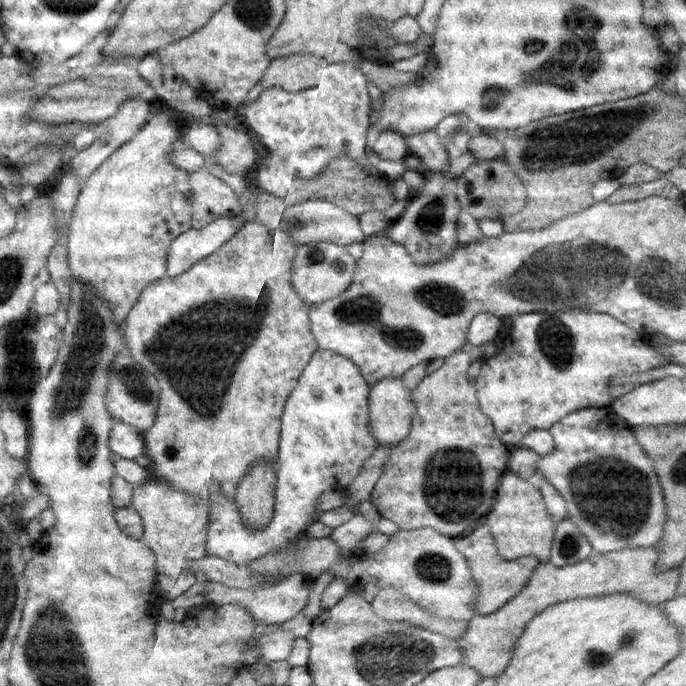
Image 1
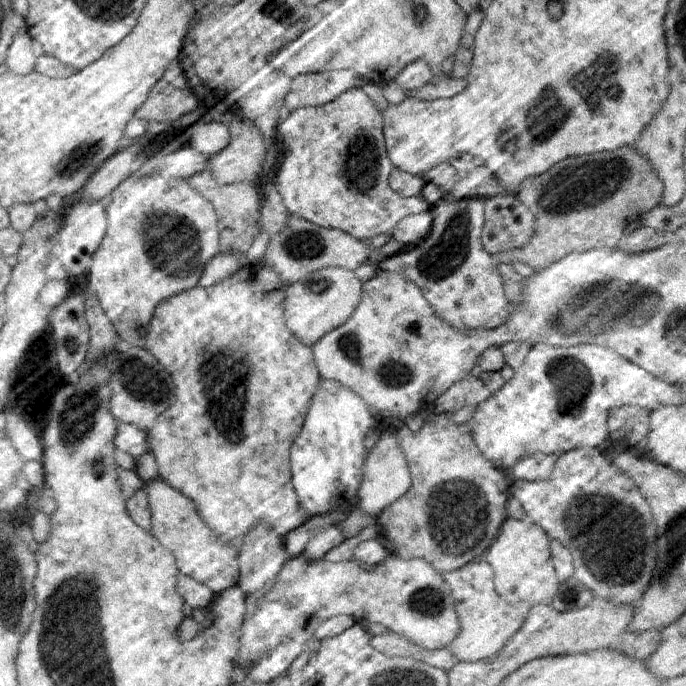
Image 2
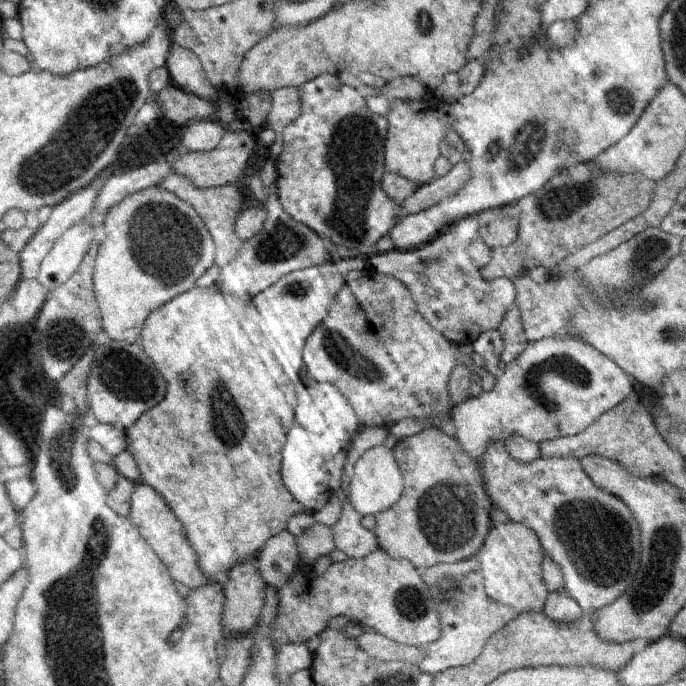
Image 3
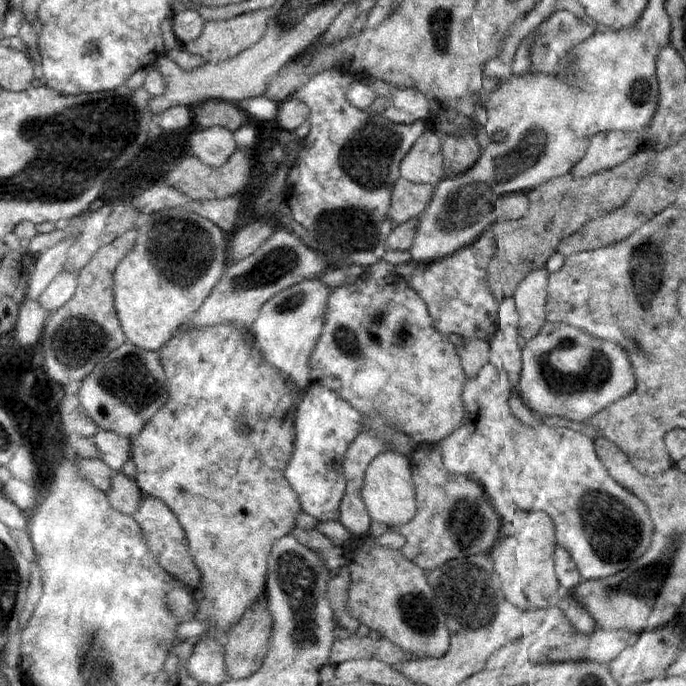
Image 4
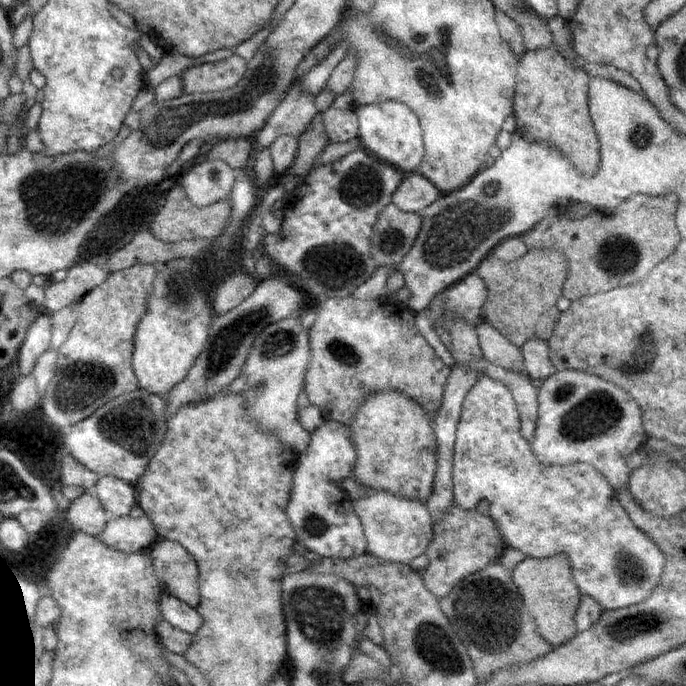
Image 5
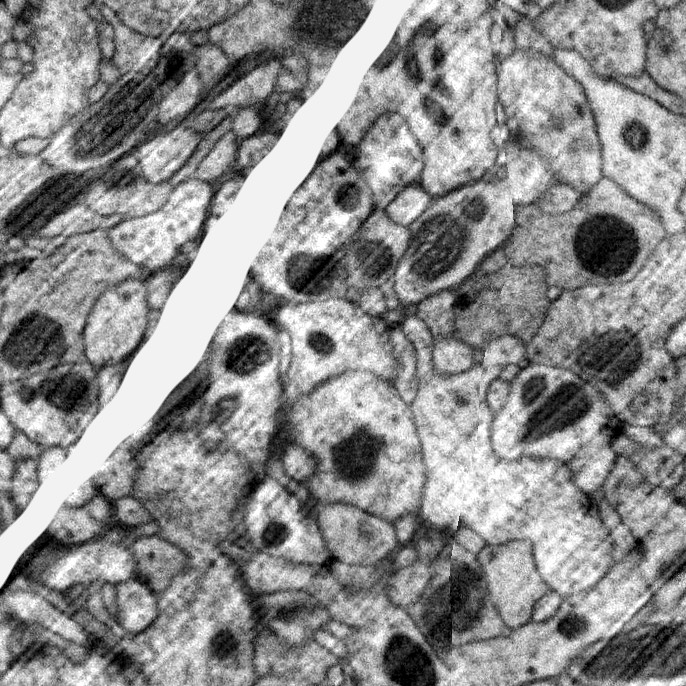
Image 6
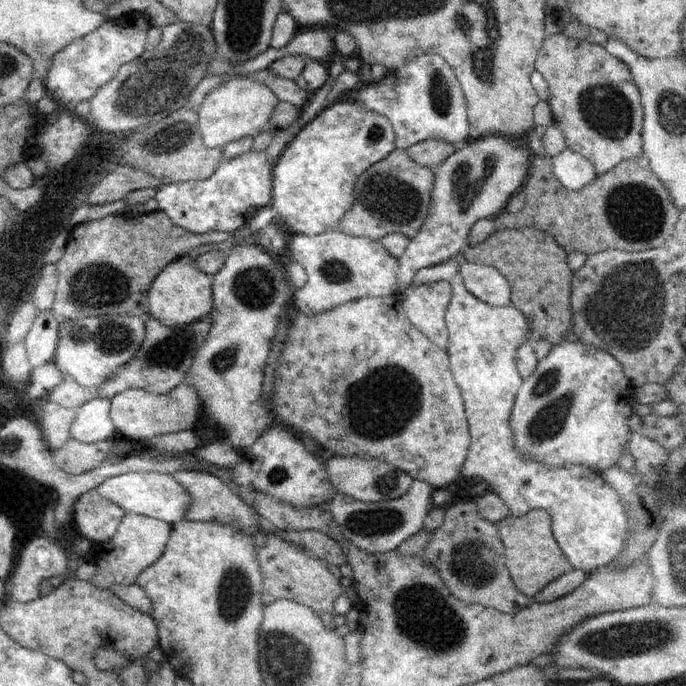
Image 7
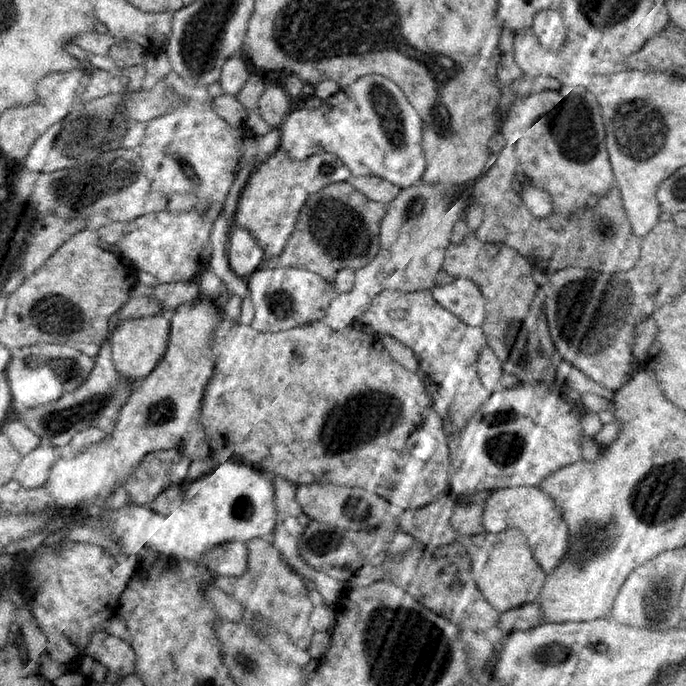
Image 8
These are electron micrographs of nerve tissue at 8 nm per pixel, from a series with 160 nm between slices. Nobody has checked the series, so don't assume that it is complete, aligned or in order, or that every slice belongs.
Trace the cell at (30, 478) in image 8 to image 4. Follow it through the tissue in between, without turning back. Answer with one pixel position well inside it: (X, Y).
(116, 449)

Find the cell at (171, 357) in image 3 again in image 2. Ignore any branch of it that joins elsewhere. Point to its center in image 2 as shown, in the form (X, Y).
(244, 382)

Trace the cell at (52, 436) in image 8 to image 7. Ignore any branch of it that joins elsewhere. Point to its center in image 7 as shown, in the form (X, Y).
(165, 360)

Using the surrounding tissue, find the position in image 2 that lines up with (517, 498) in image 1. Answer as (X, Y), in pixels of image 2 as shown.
(531, 535)

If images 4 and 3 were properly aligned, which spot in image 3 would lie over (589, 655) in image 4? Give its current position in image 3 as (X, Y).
(569, 676)

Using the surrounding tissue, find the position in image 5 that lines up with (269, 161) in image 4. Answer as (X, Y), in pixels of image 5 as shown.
(266, 195)

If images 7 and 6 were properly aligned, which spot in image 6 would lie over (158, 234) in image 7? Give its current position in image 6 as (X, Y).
(88, 277)

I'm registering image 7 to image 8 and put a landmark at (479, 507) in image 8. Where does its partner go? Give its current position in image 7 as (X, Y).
(506, 489)

